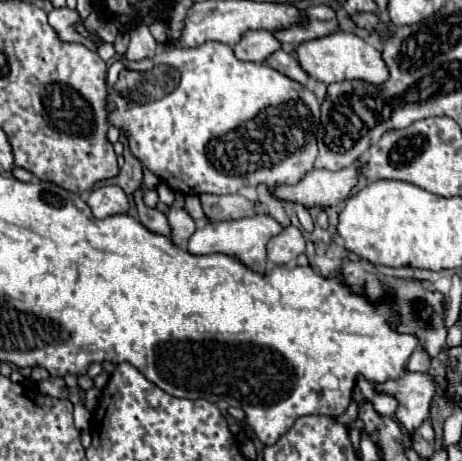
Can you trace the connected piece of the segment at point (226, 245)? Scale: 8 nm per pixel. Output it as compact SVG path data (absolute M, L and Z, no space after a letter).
M254 215L244 219L226 219L220 223L206 223L204 227L196 229L190 237L188 251L194 255L208 255L208 253L226 253L238 257L244 265L248 265L252 271L264 273L266 265L266 243L274 235L278 235L284 227L270 215Z

